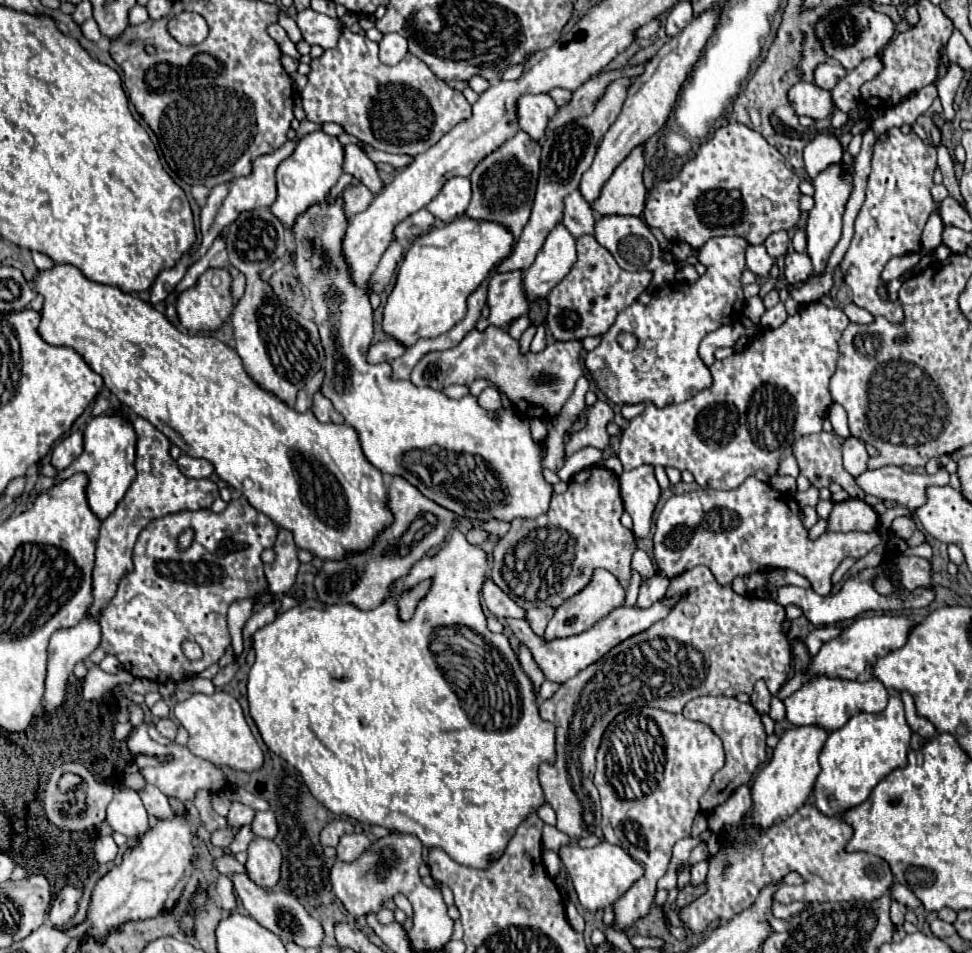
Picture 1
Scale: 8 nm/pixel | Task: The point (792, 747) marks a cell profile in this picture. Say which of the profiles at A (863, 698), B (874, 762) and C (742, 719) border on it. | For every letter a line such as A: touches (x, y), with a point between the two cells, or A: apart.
A: touches (813, 725)
B: touches (819, 766)
C: touches (757, 771)

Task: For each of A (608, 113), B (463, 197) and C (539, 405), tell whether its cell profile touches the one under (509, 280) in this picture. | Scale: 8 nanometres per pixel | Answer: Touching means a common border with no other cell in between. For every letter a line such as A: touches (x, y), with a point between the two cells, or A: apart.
A: touches (507, 272)
B: apart
C: touches (491, 325)

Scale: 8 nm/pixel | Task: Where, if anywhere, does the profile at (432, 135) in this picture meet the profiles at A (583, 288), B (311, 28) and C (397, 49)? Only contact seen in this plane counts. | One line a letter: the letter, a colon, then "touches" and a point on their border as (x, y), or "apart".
A: apart
B: touches (338, 38)
C: touches (385, 63)

